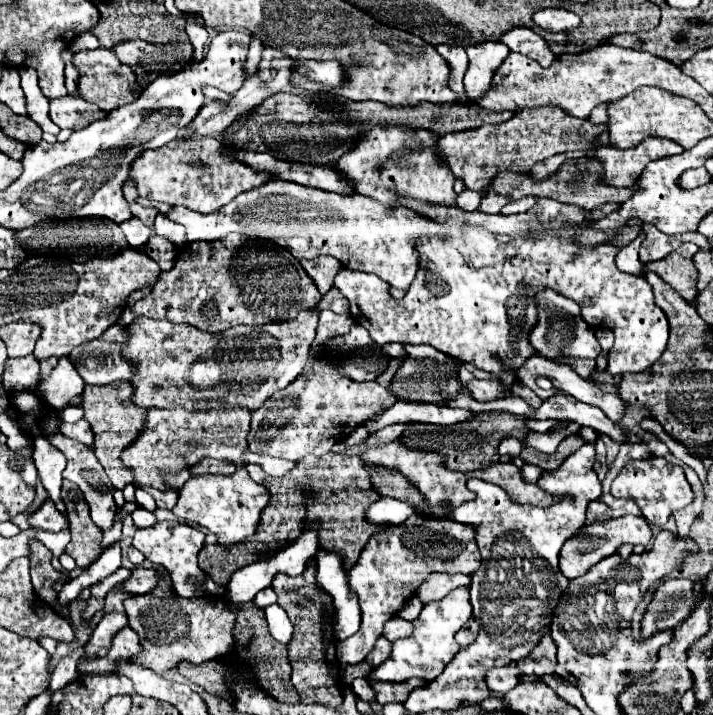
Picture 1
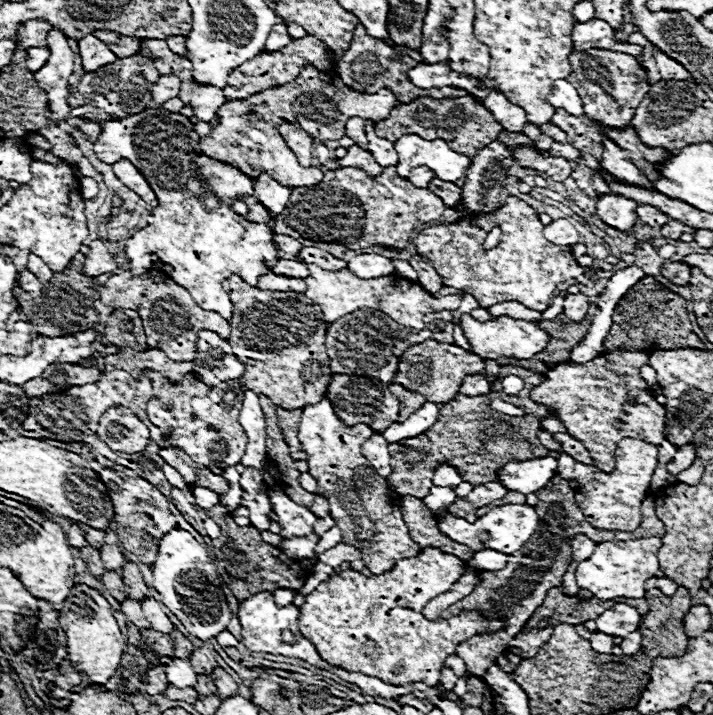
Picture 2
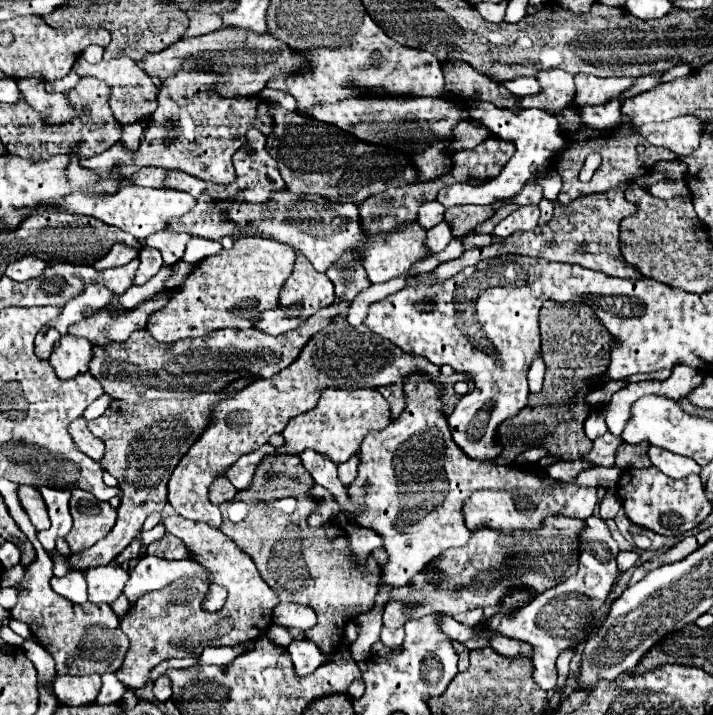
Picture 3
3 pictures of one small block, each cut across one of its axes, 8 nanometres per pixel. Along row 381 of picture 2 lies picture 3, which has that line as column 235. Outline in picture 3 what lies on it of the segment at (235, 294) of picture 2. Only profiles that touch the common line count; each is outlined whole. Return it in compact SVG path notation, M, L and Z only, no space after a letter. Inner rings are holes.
M236 238L230 250L222 250L196 264L172 300L148 316L146 330L158 342L178 342L218 328L252 328L266 310L280 306L280 290L294 268L294 260L296 254L290 246L266 248L266 238Z

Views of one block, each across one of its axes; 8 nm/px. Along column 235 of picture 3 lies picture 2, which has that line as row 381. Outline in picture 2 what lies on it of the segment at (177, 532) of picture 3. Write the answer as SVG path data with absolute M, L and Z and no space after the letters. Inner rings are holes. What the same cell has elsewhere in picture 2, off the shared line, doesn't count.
M612 350L608 354L602 354L590 362L588 376L572 376L572 362L556 364L554 368L550 368L546 372L546 380L530 390L530 398L538 404L544 404L544 406L556 410L554 416L566 426L568 434L572 438L580 440L588 450L600 448L600 456L594 456L594 464L602 472L612 472L614 470L614 450L616 450L616 442L620 438L640 438L644 442L652 442L654 446L660 446L664 440L662 430L664 430L664 414L666 412L664 412L664 406L656 402L646 380L640 374L640 368L646 364L648 364L648 352L644 352L644 350L634 350L634 352Z

